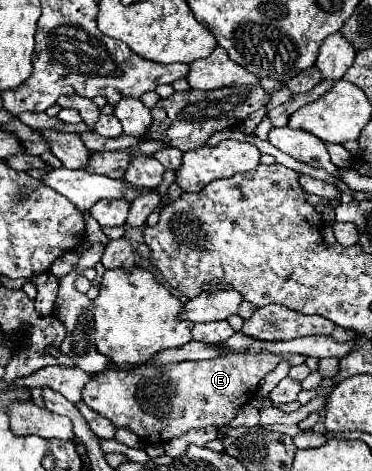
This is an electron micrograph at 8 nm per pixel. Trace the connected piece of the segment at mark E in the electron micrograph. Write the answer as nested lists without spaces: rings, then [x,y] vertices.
[[[230,354],[168,366],[138,366],[130,368],[130,372],[108,370],[94,376],[82,388],[82,400],[94,412],[106,416],[116,428],[130,428],[146,444],[164,444],[192,428],[226,426],[254,398],[258,382],[278,362],[274,354]]]

